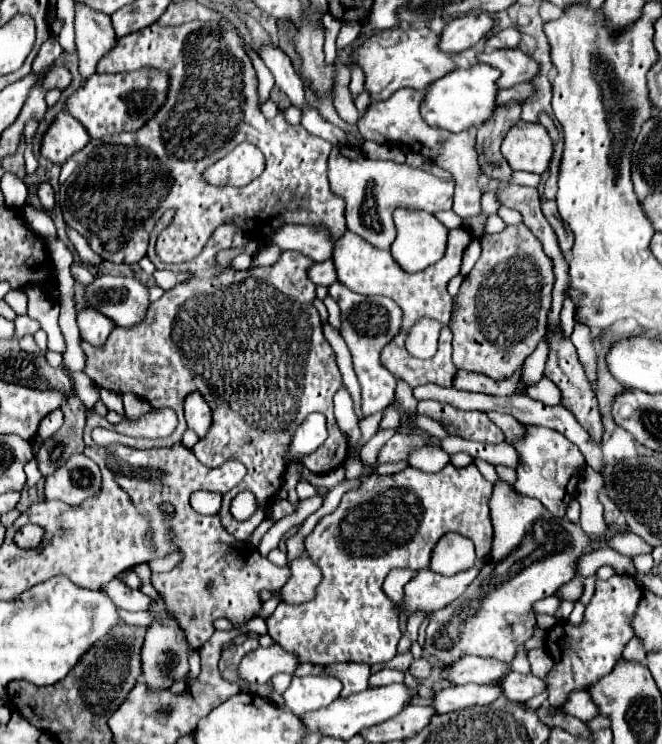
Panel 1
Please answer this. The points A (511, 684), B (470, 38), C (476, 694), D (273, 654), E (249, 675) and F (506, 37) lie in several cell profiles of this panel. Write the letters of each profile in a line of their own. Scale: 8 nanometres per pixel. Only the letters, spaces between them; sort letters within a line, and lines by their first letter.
A
B
C
D E
F

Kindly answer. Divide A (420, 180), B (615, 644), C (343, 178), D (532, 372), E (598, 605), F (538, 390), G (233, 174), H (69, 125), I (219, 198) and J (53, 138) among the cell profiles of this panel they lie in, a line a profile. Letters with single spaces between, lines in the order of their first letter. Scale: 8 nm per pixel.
A C
B E
D
F
G
H J
I

